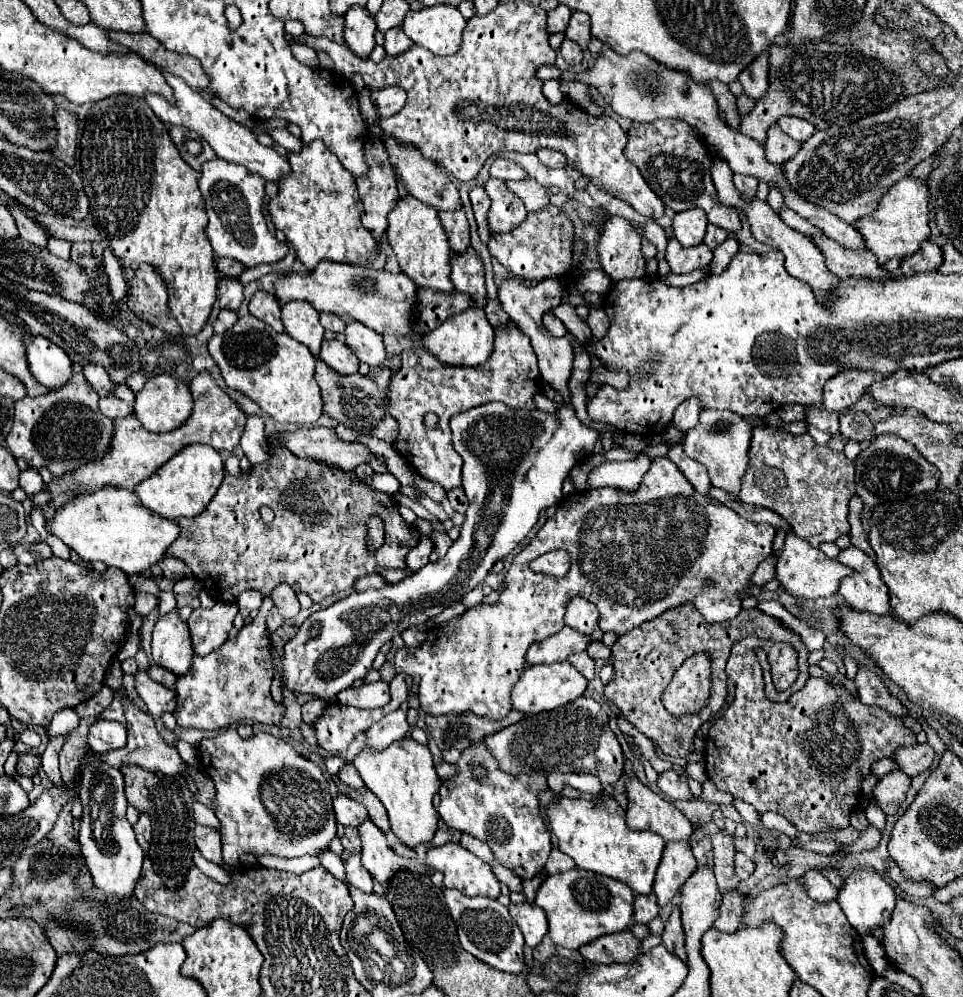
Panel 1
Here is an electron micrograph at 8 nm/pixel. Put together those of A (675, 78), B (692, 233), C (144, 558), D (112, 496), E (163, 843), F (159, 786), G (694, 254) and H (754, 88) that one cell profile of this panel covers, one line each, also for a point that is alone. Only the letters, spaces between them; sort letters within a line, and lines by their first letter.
A
B
C D
E F
G
H

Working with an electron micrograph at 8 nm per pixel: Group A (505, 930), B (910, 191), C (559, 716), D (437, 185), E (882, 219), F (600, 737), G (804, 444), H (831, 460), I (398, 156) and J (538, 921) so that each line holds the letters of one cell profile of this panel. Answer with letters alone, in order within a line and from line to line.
A
B E
C F
D I
G H
J

